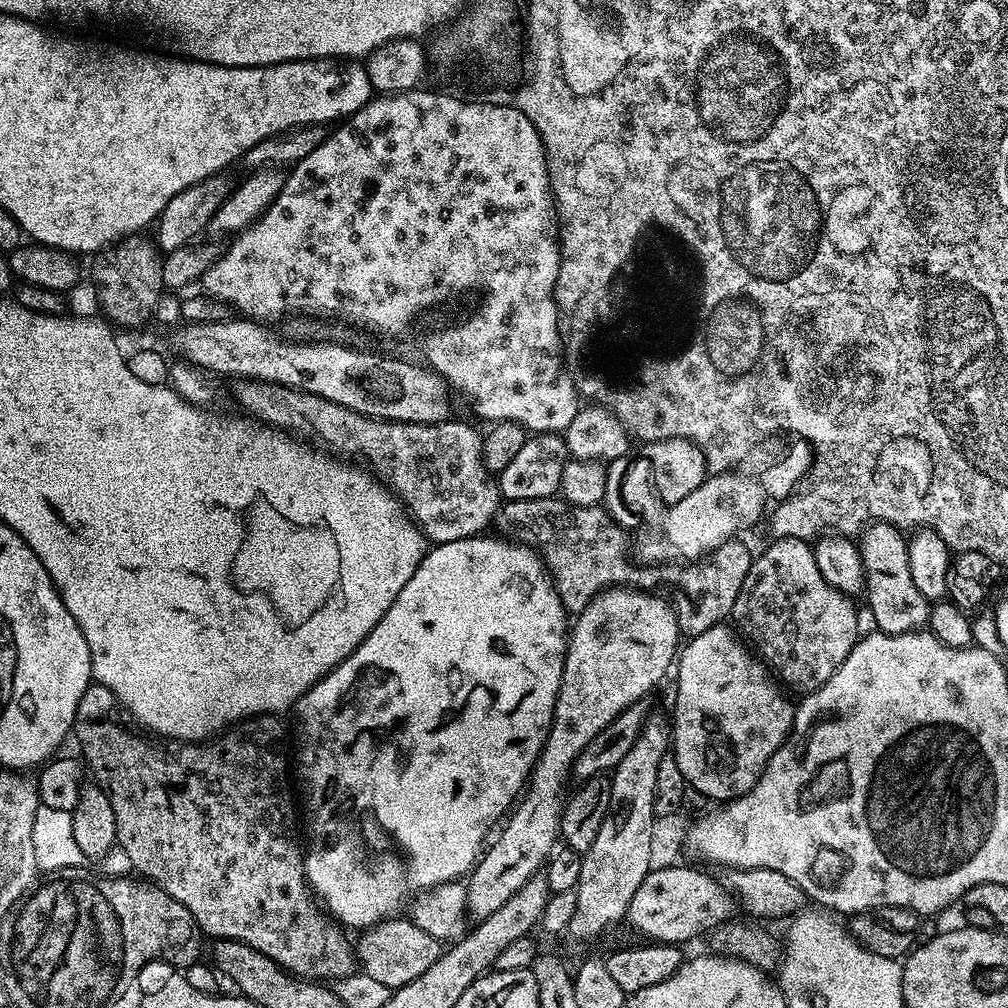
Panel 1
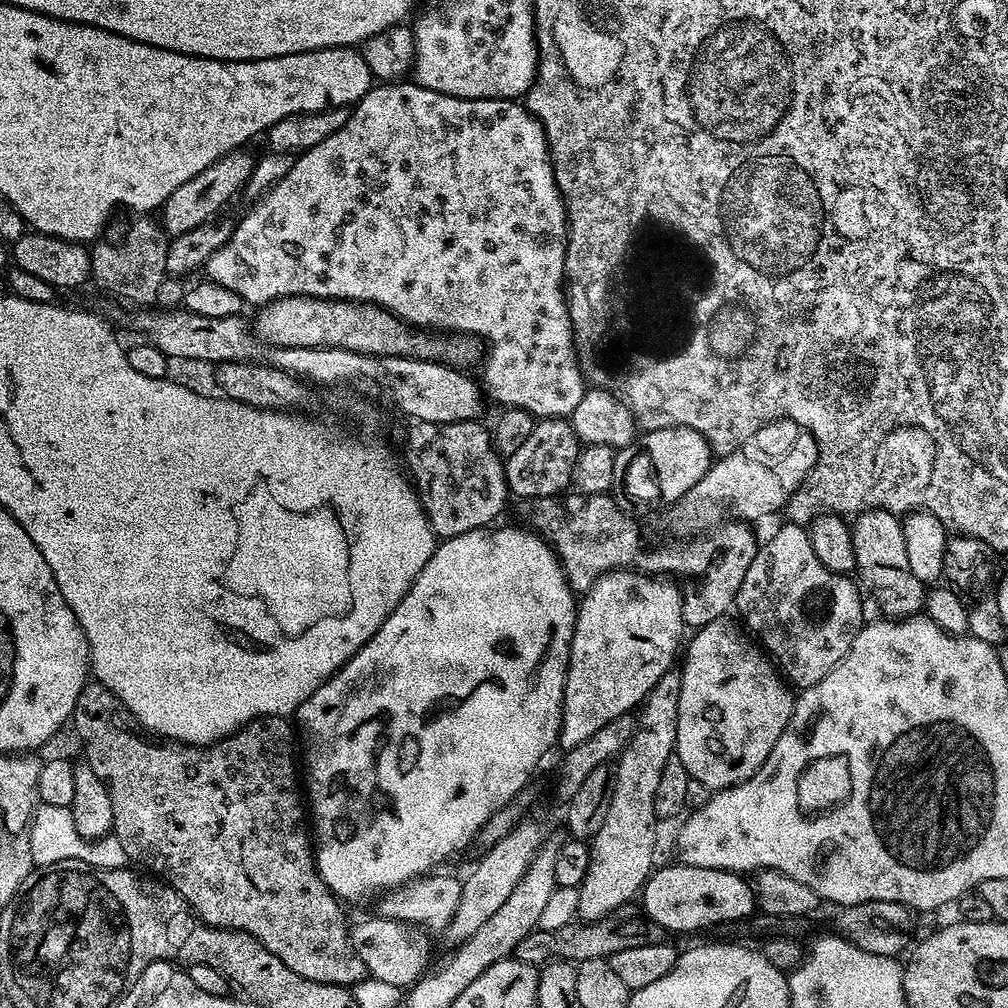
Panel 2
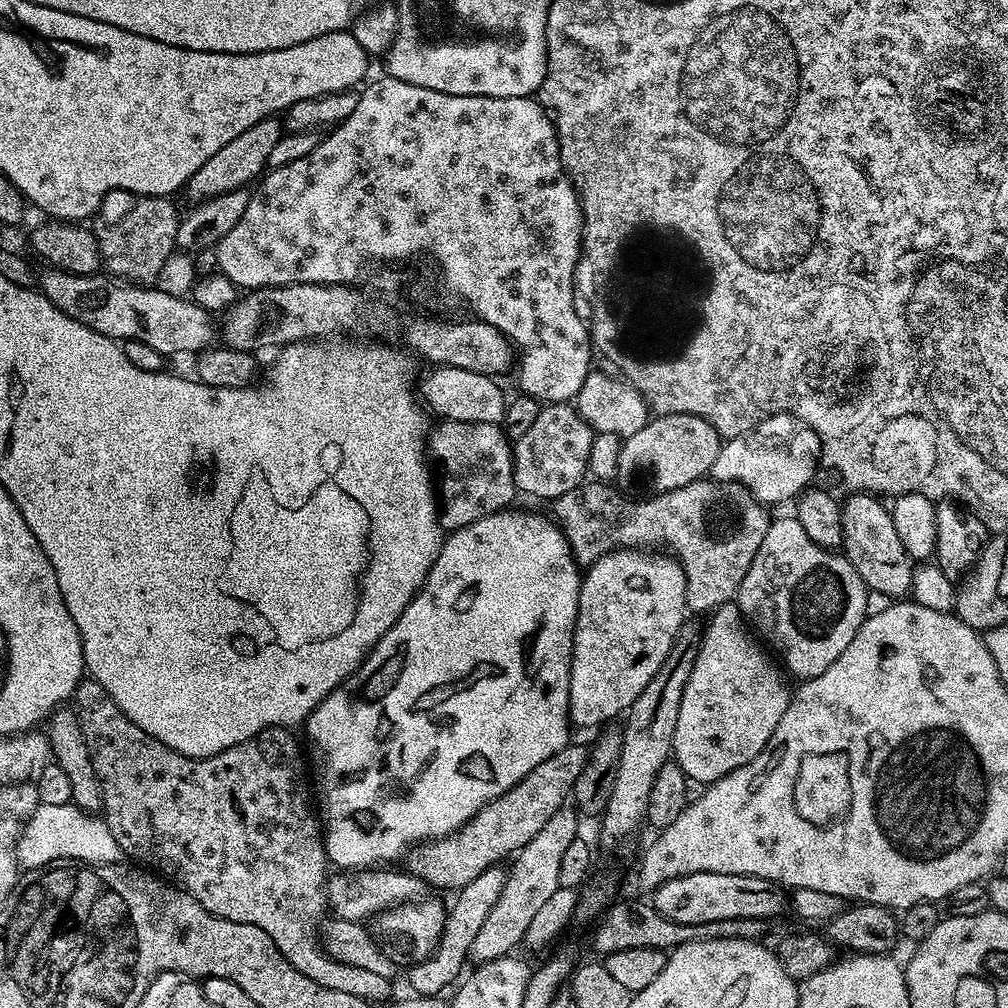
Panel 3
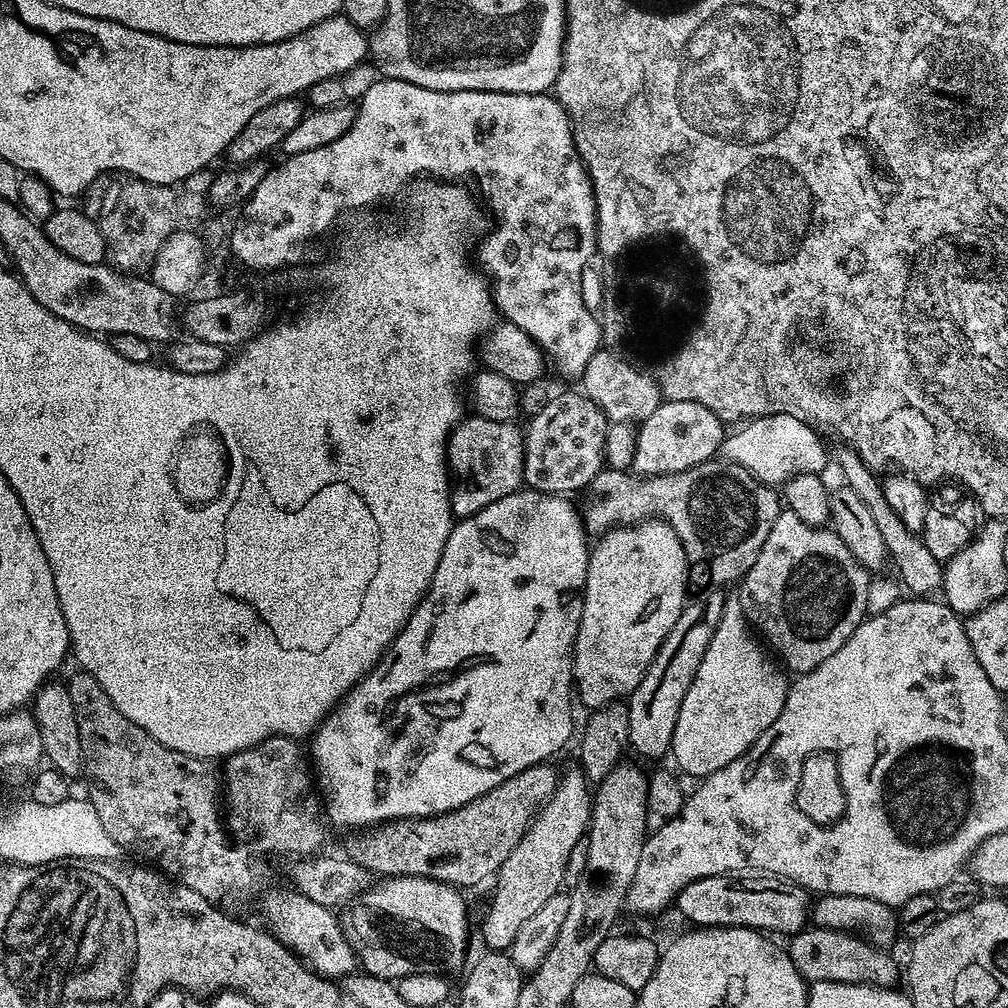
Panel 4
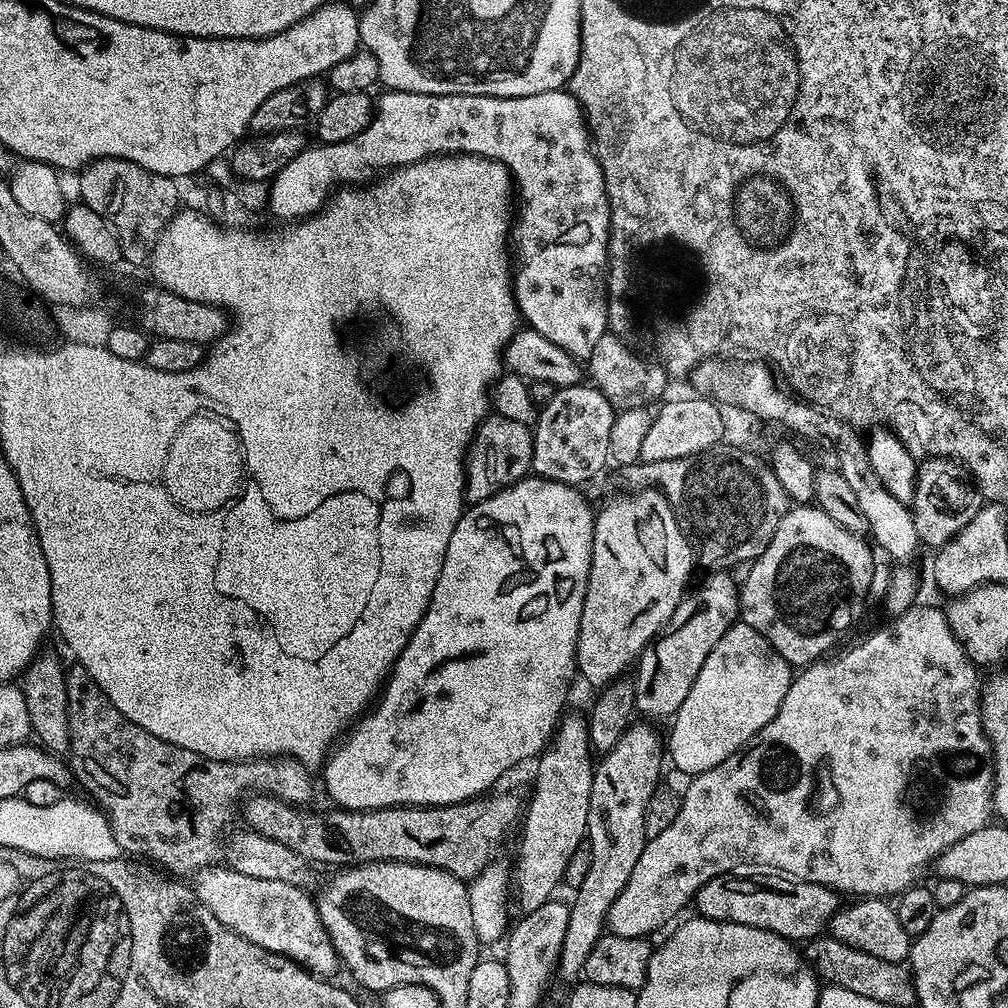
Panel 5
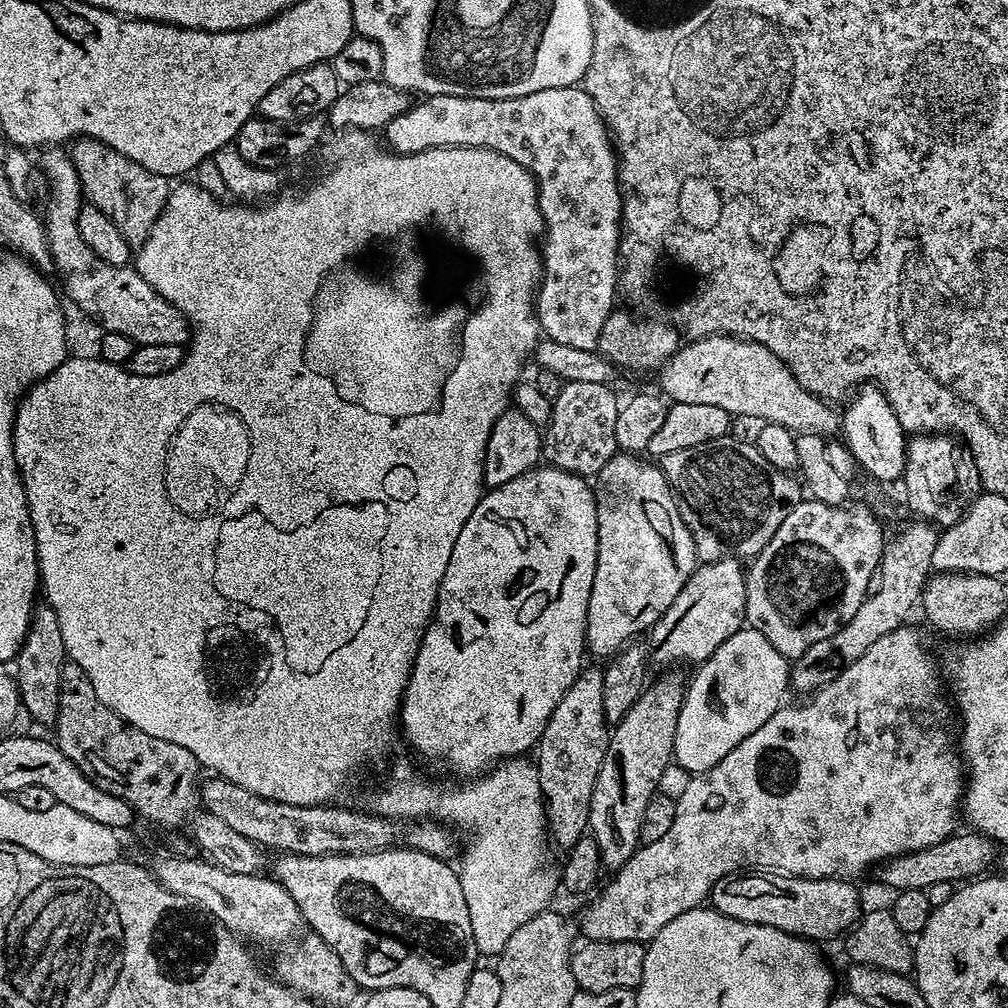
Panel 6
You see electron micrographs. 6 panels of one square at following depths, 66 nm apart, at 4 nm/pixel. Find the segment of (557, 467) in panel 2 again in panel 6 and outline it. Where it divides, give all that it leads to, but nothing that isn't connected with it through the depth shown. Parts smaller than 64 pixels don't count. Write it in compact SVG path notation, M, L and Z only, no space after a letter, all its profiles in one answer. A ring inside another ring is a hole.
M565 381L562 392L552 400L552 412L544 430L546 443L542 448L542 456L547 463L576 475L595 476L616 455L618 446L614 431L620 407L614 402L613 390L611 385L604 383Z

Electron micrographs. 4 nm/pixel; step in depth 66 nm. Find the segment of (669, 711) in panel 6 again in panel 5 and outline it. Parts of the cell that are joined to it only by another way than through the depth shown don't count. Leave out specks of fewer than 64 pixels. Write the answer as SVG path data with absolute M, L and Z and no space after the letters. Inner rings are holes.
M634 722L618 738L614 750L603 753L594 768L594 782L590 786L590 814L586 847L590 849L590 870L574 889L576 901L571 901L566 934L558 967L559 979L576 982L581 979L590 950L605 935L608 911L630 882L630 873L642 858L642 850L650 837L646 834L646 806L650 794L661 787L660 771L666 768L666 748L648 722Z

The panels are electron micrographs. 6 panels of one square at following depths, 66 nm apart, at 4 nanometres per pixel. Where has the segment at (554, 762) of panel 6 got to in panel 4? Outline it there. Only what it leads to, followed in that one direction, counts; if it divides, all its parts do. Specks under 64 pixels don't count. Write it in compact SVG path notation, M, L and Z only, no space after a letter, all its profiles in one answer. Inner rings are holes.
M573 766L559 773L554 794L537 812L526 834L522 834L518 846L510 850L510 858L502 862L494 877L496 889L492 892L492 905L480 928L485 949L508 950L525 921L565 887L566 861L570 858L570 850L588 835L593 799L594 792L583 768Z

